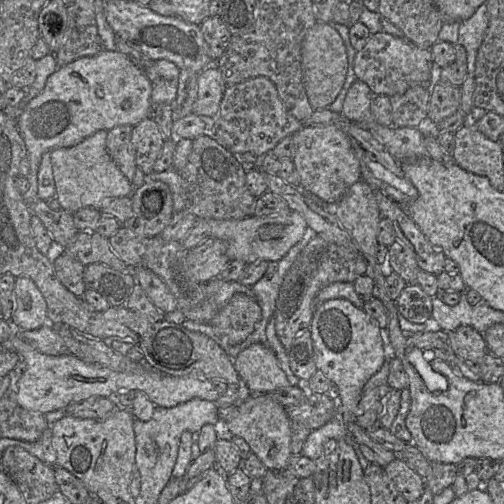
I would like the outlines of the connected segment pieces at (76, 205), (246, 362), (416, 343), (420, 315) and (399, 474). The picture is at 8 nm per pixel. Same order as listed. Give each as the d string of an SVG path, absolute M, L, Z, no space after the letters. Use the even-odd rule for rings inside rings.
M98 130L78 144L50 151L56 194L62 210L75 212L84 207L100 209L106 202L131 196L135 187L111 158L106 147L107 130Z
M266 344L248 346L237 355L233 364L245 388L252 394L268 393L290 386L274 351Z
M403 331L406 337L406 349L408 353L418 347L423 350L423 358L430 362L433 359L447 361L455 355L450 343L448 334L445 331L414 333Z
M407 284L395 304L399 313L412 323L422 324L432 317L432 297L418 285Z
M397 457L383 469L407 502L417 500L422 495L425 489L425 479L412 470L402 459Z

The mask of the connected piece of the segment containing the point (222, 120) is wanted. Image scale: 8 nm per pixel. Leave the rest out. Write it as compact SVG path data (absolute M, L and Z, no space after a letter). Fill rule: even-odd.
M257 76L227 86L218 114L209 120L208 133L232 154L250 152L258 157L269 153L282 139L303 126L288 112L274 83L265 76Z

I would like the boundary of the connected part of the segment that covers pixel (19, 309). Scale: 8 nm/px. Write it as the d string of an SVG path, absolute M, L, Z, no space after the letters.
M30 277L16 278L14 294L15 304L10 322L16 329L33 330L48 323L46 300Z

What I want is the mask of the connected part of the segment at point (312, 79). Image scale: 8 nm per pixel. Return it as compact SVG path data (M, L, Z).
M316 22L306 33L301 45L301 65L304 88L315 110L328 108L339 95L348 70L345 44L332 23Z

